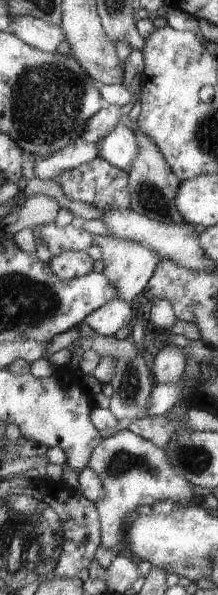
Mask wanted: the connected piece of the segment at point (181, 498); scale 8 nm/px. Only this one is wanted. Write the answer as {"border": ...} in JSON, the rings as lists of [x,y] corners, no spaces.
{"border":[[[125,428],[105,437],[95,447],[88,466],[96,472],[104,486],[104,497],[99,501],[99,514],[103,514],[103,546],[116,554],[125,540],[125,514],[129,516],[137,506],[150,507],[159,501],[173,499],[176,504],[189,504],[193,498],[191,482],[175,473],[163,445],[155,445]]]}

